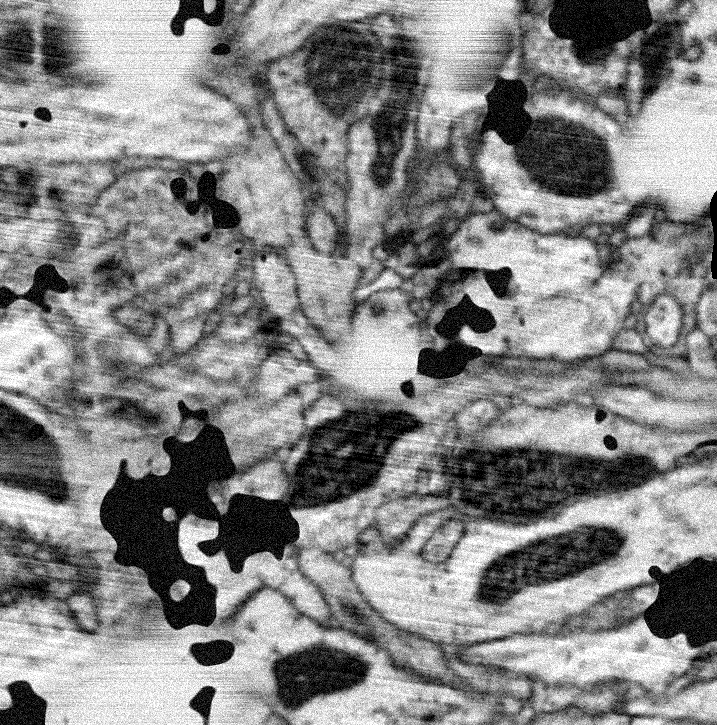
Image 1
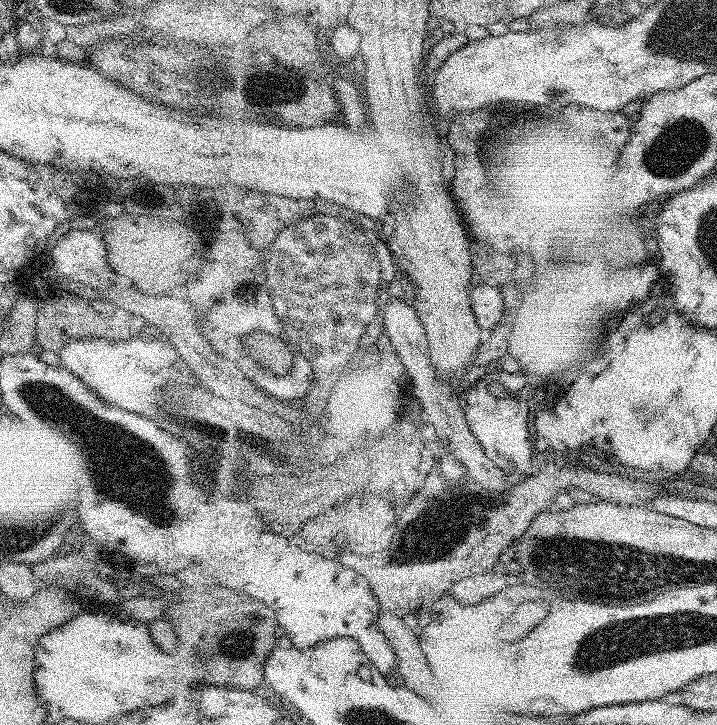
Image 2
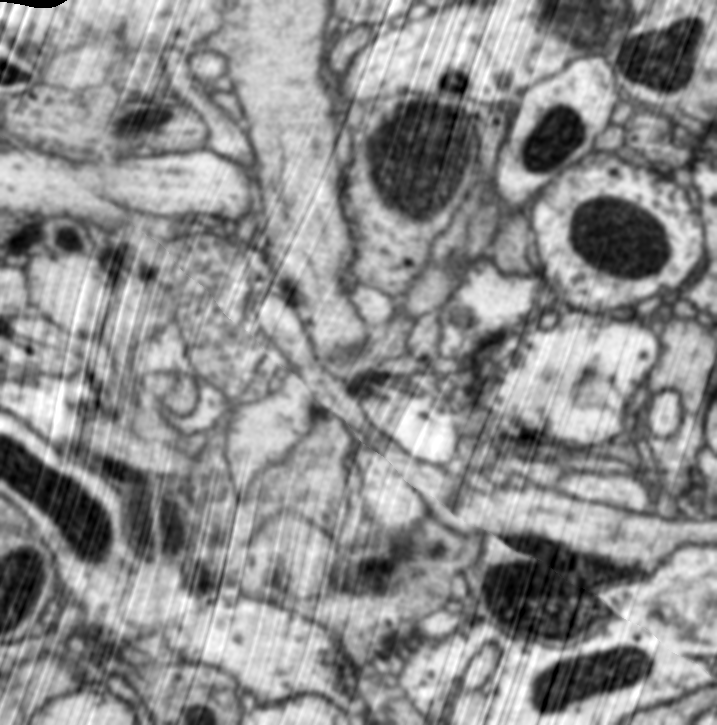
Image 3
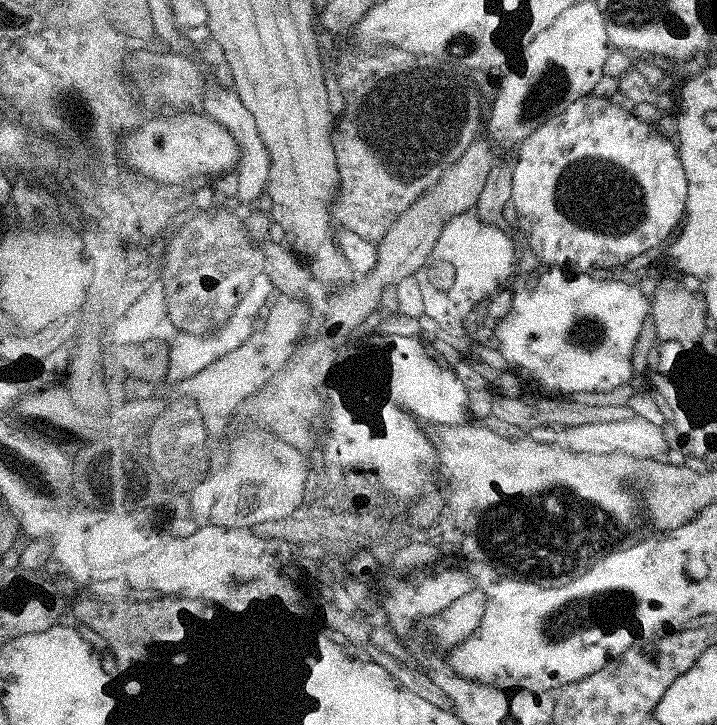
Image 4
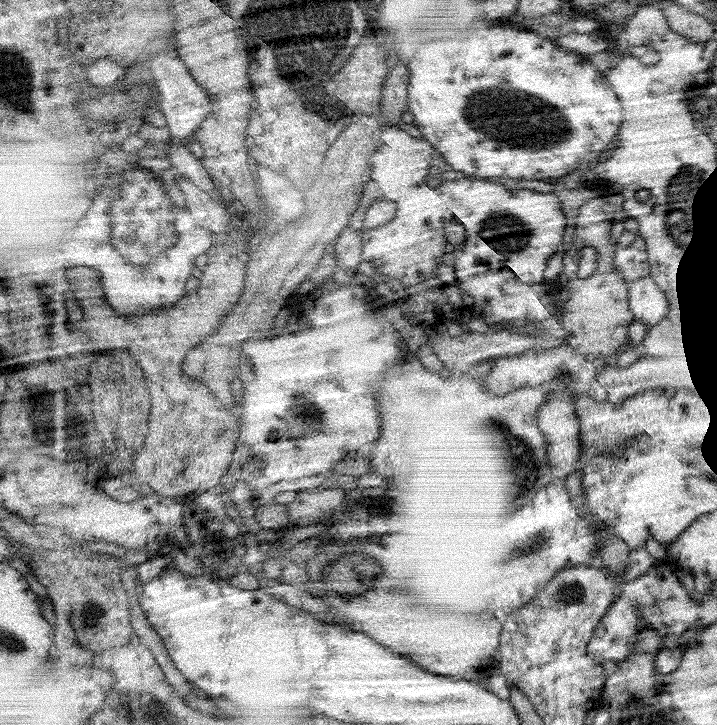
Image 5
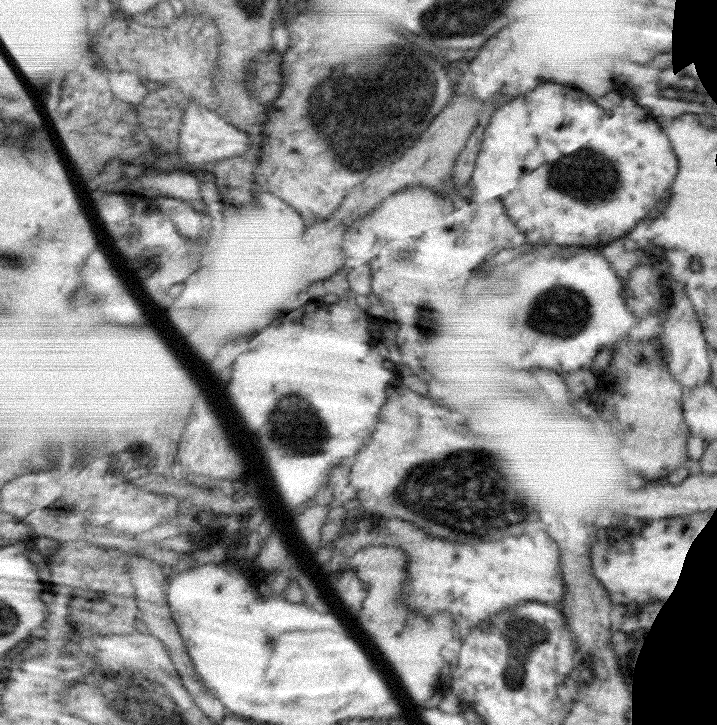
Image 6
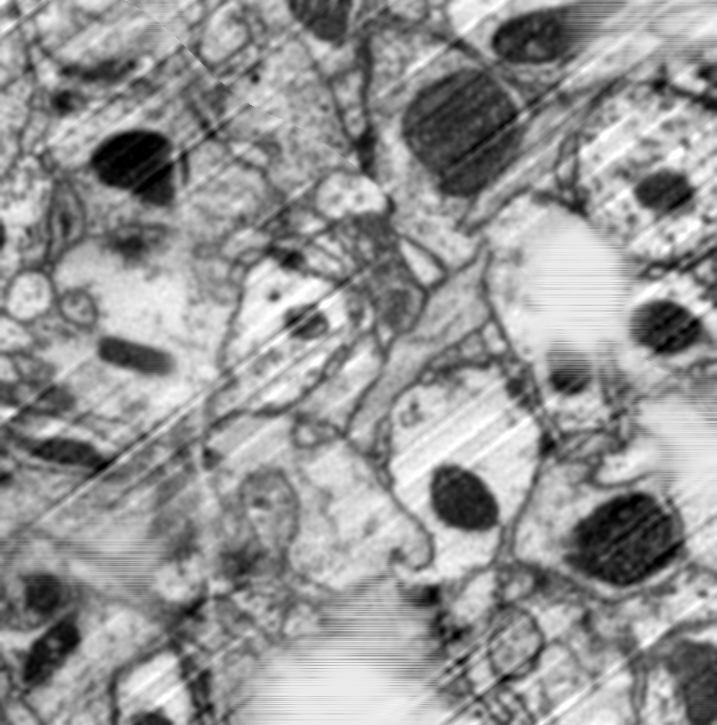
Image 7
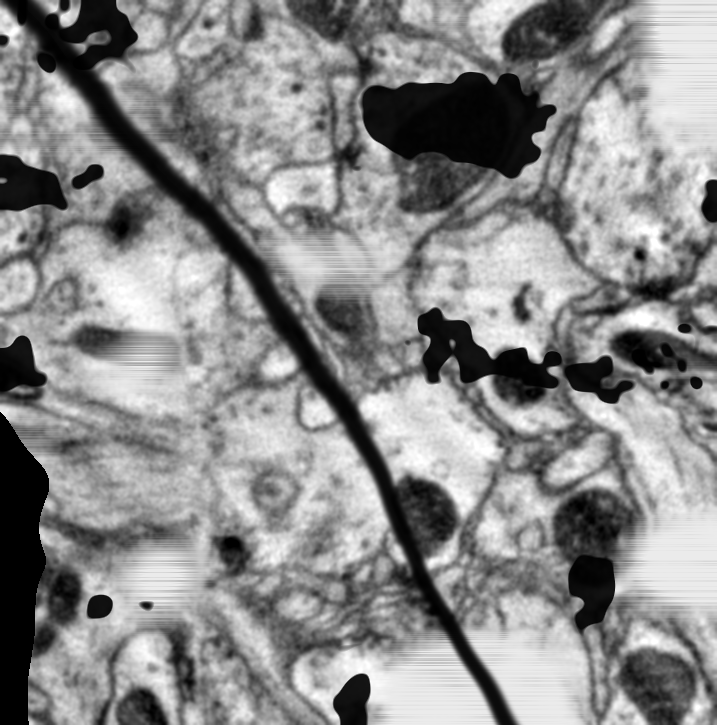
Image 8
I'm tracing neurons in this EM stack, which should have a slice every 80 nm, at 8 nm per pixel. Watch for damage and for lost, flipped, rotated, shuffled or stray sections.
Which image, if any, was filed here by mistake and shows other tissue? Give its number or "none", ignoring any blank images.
none

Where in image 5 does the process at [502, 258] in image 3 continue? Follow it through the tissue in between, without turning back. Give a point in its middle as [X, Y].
[396, 96]

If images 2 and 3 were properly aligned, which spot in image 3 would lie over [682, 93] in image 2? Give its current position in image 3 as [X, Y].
[557, 79]

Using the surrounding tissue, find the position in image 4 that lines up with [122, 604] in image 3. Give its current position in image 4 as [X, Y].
[83, 550]

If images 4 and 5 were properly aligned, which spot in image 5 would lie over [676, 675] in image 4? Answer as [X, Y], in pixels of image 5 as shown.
[597, 613]

